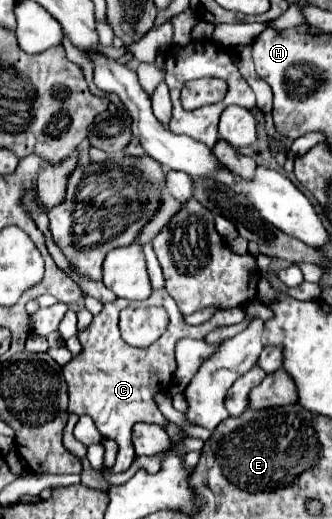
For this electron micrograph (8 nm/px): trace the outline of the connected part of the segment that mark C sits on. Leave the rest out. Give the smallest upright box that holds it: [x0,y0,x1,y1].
[63,288,245,474]

